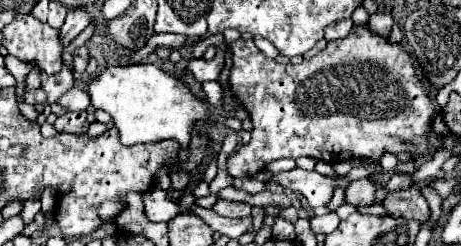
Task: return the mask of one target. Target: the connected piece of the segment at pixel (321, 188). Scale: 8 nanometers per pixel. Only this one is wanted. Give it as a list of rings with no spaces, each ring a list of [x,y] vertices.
[[[292,169],[292,171],[282,171],[270,177],[270,181],[282,185],[288,191],[300,191],[310,207],[328,207],[328,201],[332,199],[332,191],[334,187],[346,187],[350,181],[344,177],[340,181],[324,177],[316,171],[304,171],[304,169]]]

